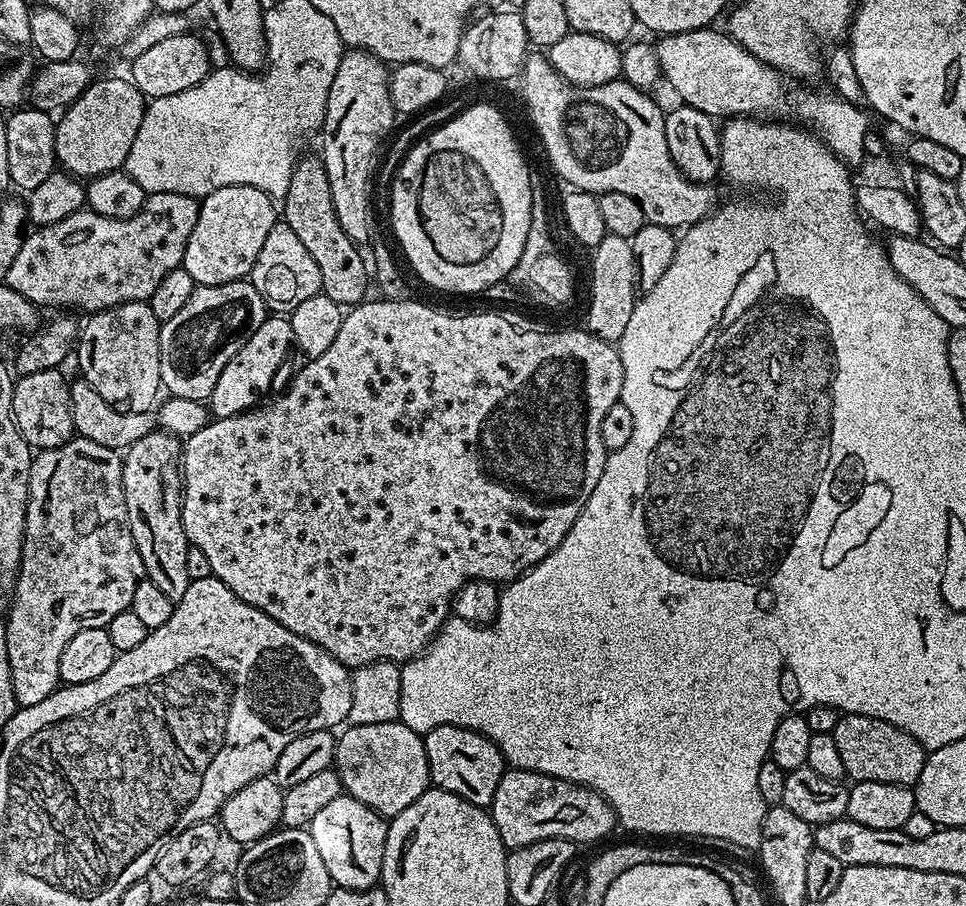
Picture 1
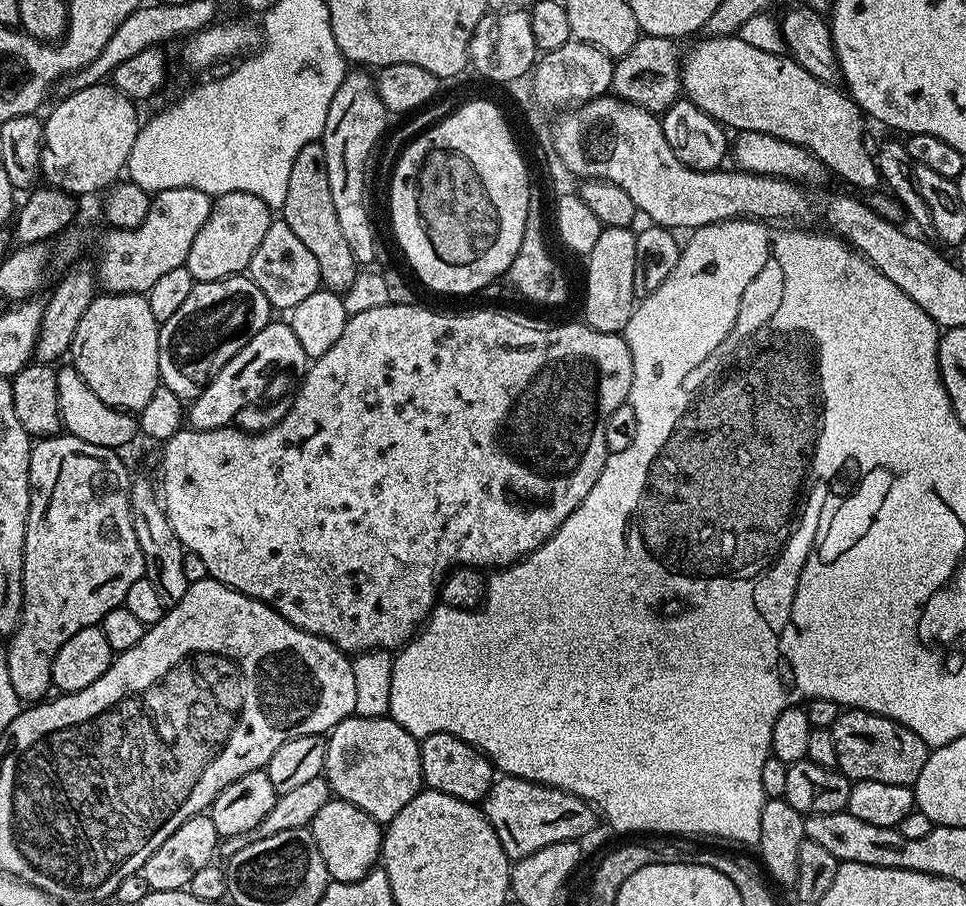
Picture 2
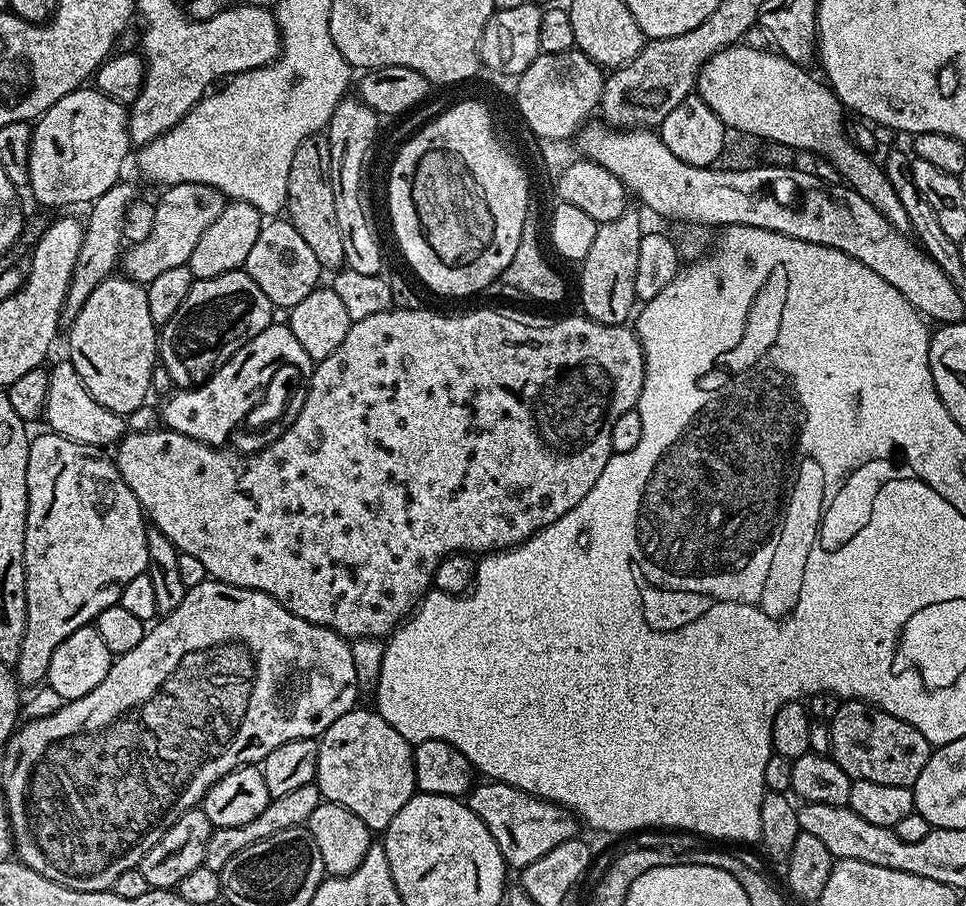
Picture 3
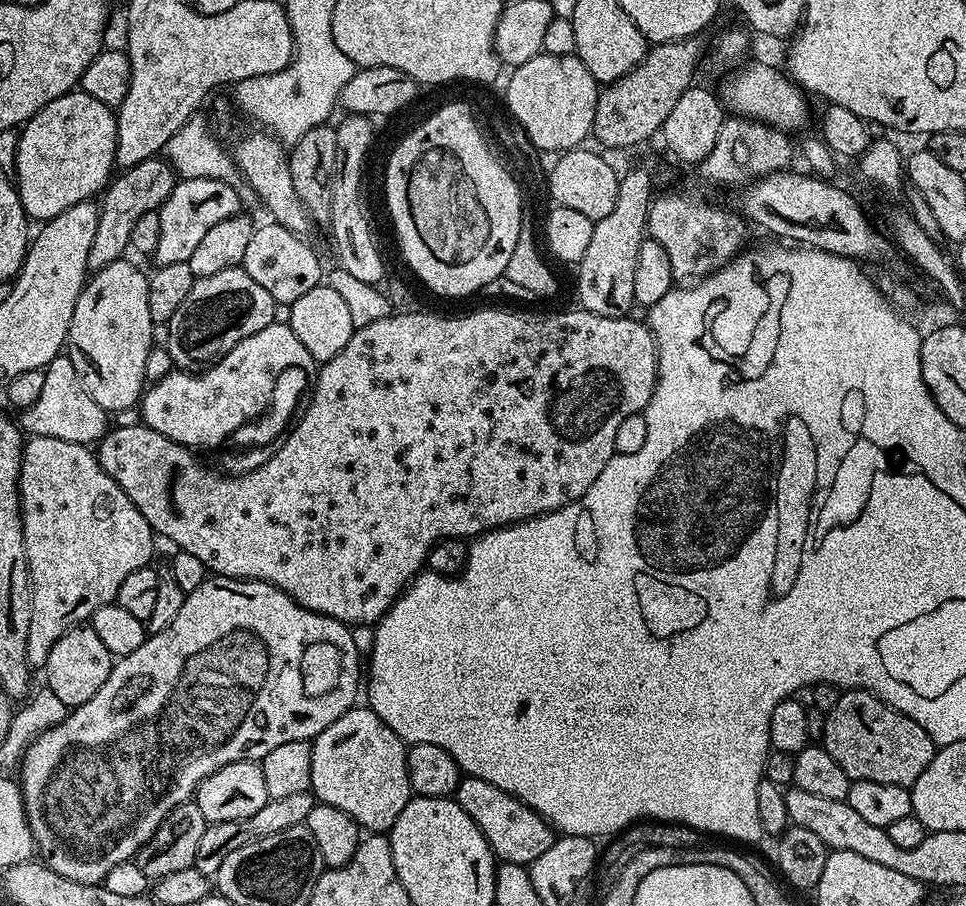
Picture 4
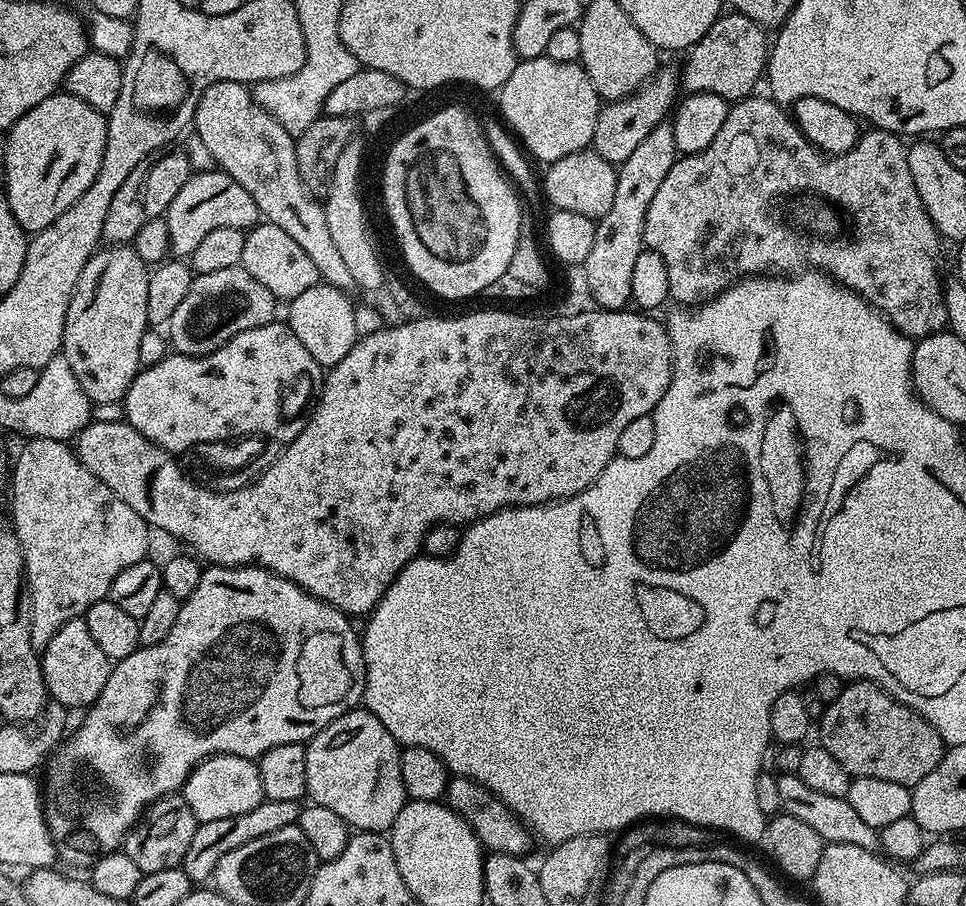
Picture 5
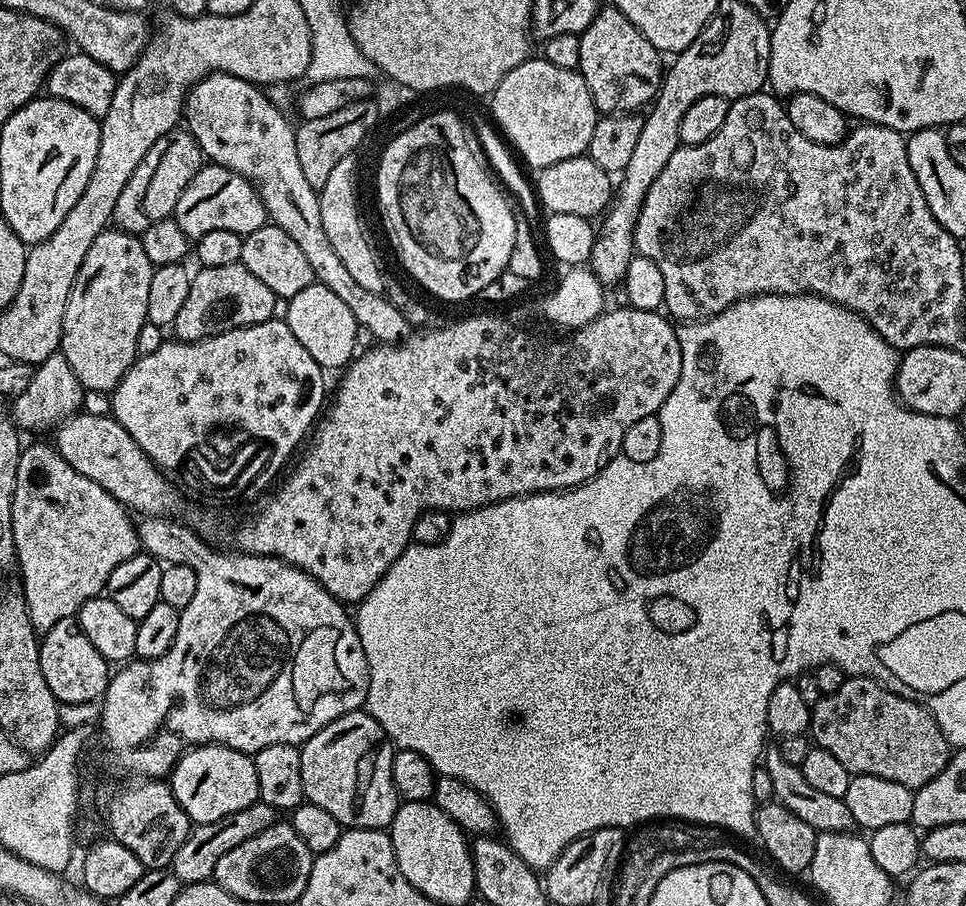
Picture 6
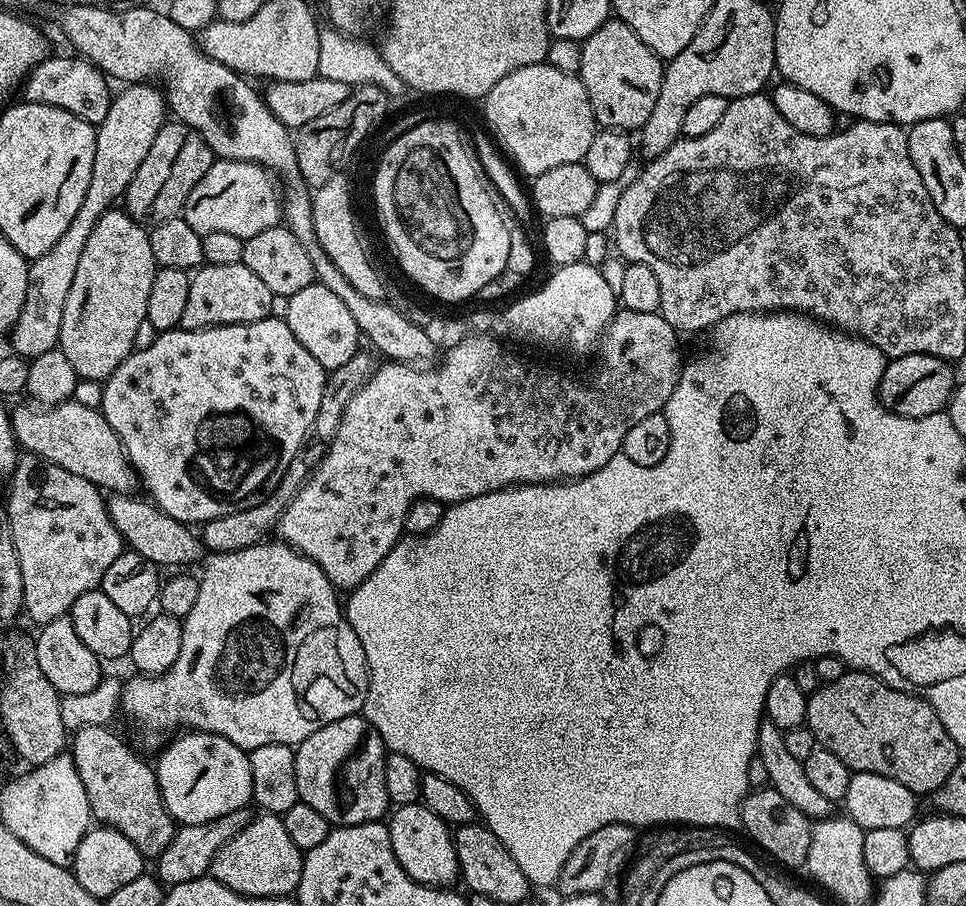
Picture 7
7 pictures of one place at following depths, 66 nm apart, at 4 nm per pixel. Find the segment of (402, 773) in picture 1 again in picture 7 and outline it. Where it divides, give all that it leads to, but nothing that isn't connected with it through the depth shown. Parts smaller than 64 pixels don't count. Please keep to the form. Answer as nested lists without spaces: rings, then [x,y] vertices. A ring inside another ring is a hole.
[[[363,715],[338,718],[338,722],[322,726],[296,748],[301,801],[314,806],[332,826],[383,821],[390,808],[384,781],[385,755],[378,730],[374,730]]]

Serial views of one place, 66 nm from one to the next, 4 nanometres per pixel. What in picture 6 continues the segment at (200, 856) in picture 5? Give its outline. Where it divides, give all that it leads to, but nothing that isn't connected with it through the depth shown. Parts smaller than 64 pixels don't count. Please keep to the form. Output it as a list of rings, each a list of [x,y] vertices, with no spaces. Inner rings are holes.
[[[259,802],[246,806],[246,810],[237,810],[235,814],[226,814],[226,818],[218,818],[218,822],[206,822],[197,824],[192,833],[182,842],[178,854],[174,854],[170,871],[179,879],[181,885],[202,884],[212,880],[214,866],[226,850],[234,850],[234,846],[242,846],[242,842],[262,834],[278,820],[278,809],[274,806],[266,806]]]

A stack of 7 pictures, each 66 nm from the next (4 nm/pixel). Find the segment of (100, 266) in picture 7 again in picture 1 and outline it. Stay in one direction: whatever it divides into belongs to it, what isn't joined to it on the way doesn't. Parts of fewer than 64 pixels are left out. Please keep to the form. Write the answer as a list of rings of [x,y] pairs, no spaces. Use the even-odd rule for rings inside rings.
[[[135,300],[119,304],[113,308],[103,308],[101,312],[93,312],[78,332],[78,339],[74,344],[74,360],[80,367],[79,375],[94,386],[106,402],[123,406],[129,412],[146,412],[157,403],[156,395],[161,395],[160,383],[160,325],[162,321],[154,318],[154,310],[147,302]]]

